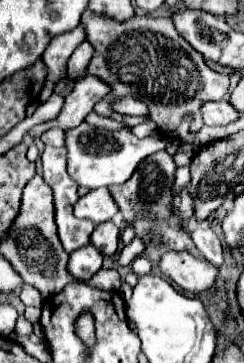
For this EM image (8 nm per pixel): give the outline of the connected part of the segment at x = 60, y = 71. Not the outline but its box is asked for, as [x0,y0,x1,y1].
[42,26,84,84]

